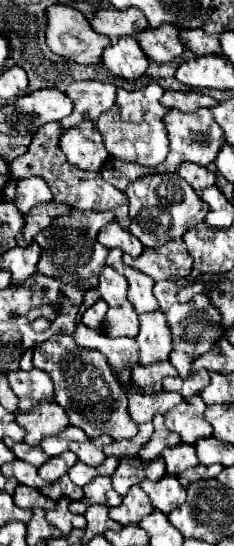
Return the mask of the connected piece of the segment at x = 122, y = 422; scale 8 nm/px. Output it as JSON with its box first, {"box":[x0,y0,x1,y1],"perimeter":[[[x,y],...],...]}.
{"box":[33,333,137,441],"perimeter":[[[55,333],[51,339],[33,349],[33,365],[53,377],[57,405],[65,407],[71,425],[81,427],[87,437],[95,439],[107,433],[115,441],[121,441],[137,435],[137,425],[127,409],[125,389],[117,377],[113,377],[107,359],[99,351],[85,351],[73,343],[71,335]]]}

